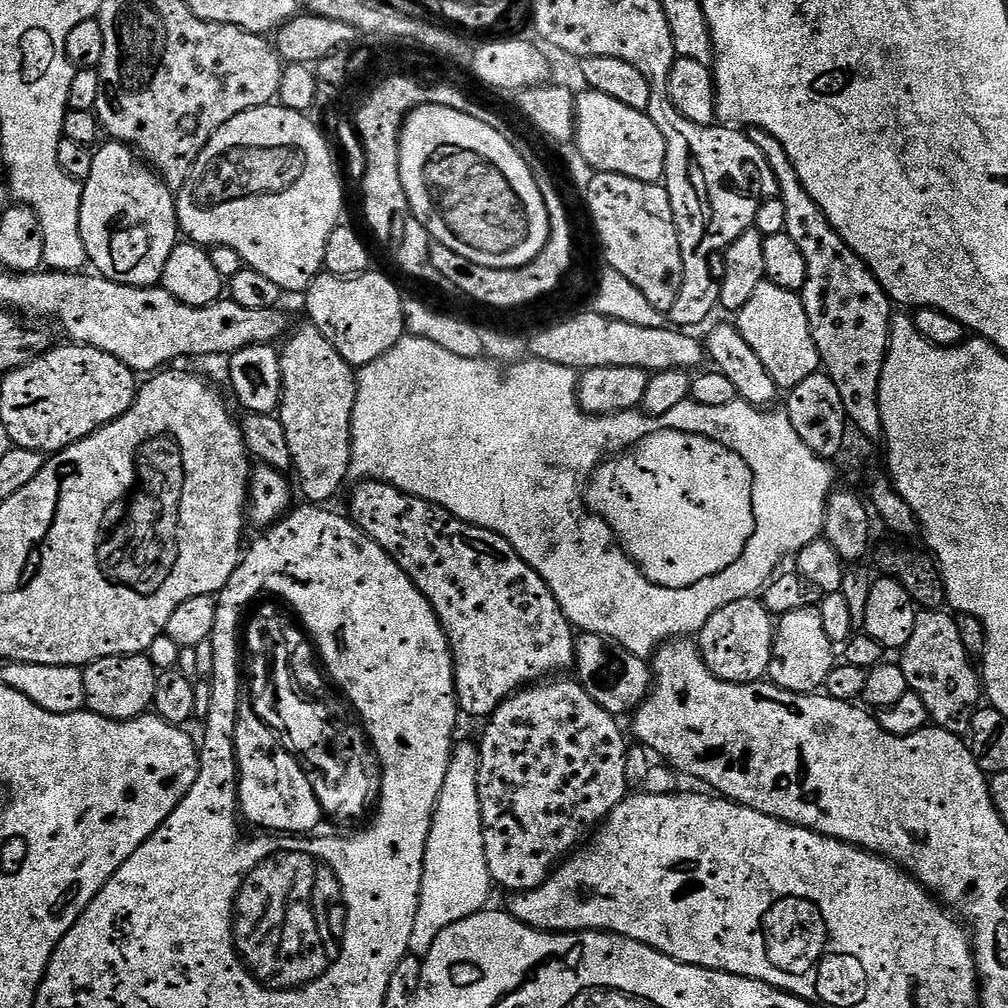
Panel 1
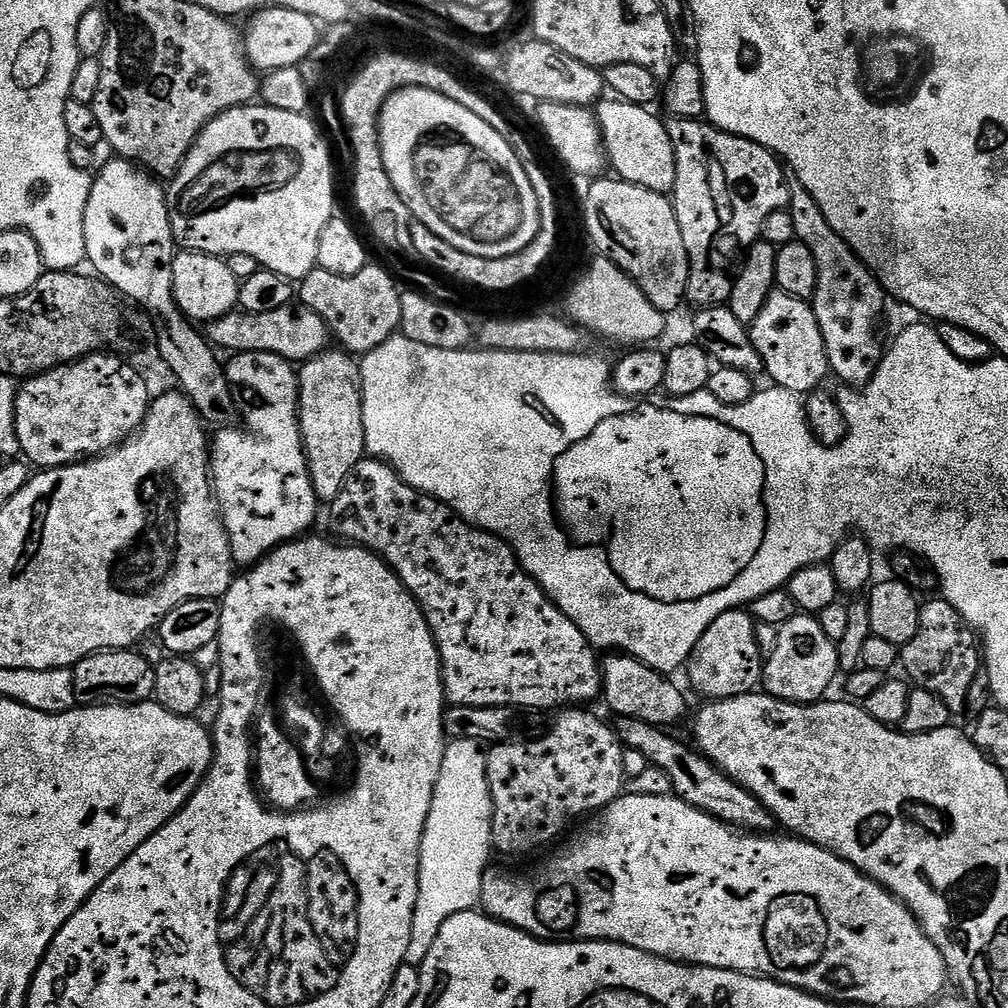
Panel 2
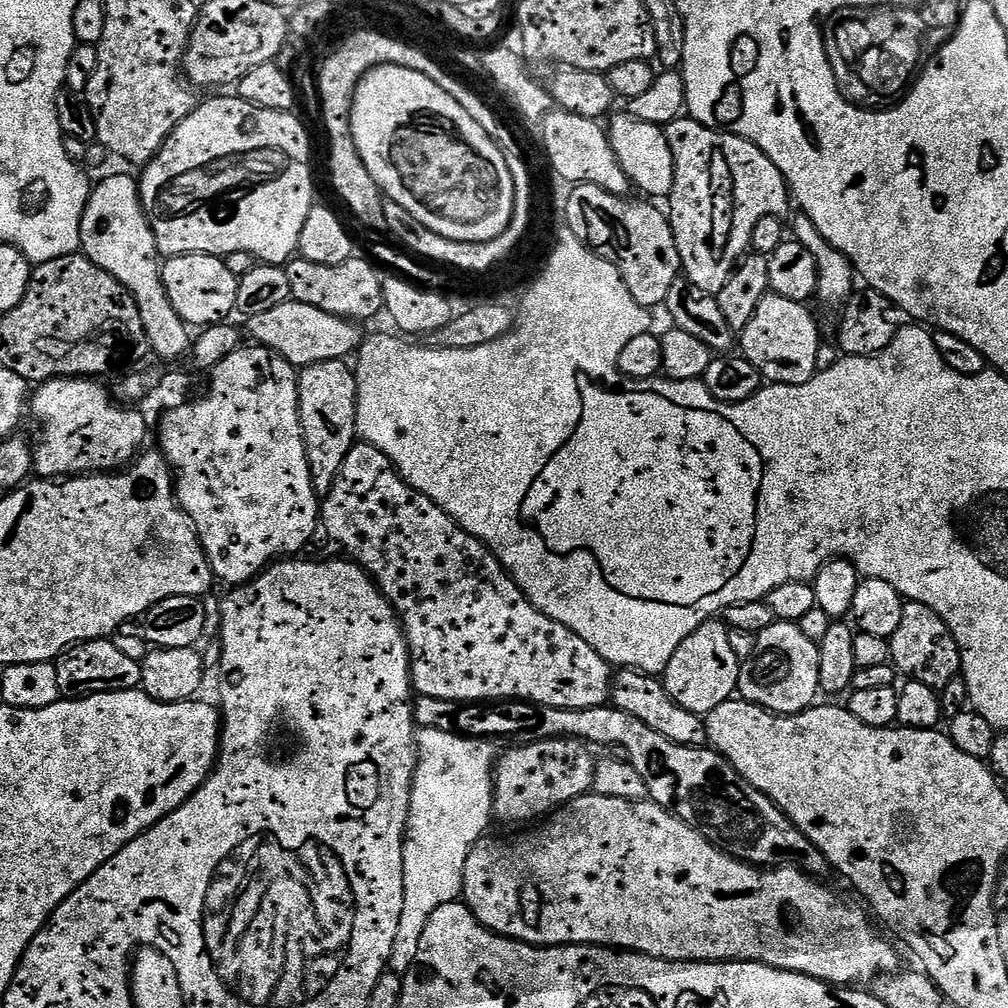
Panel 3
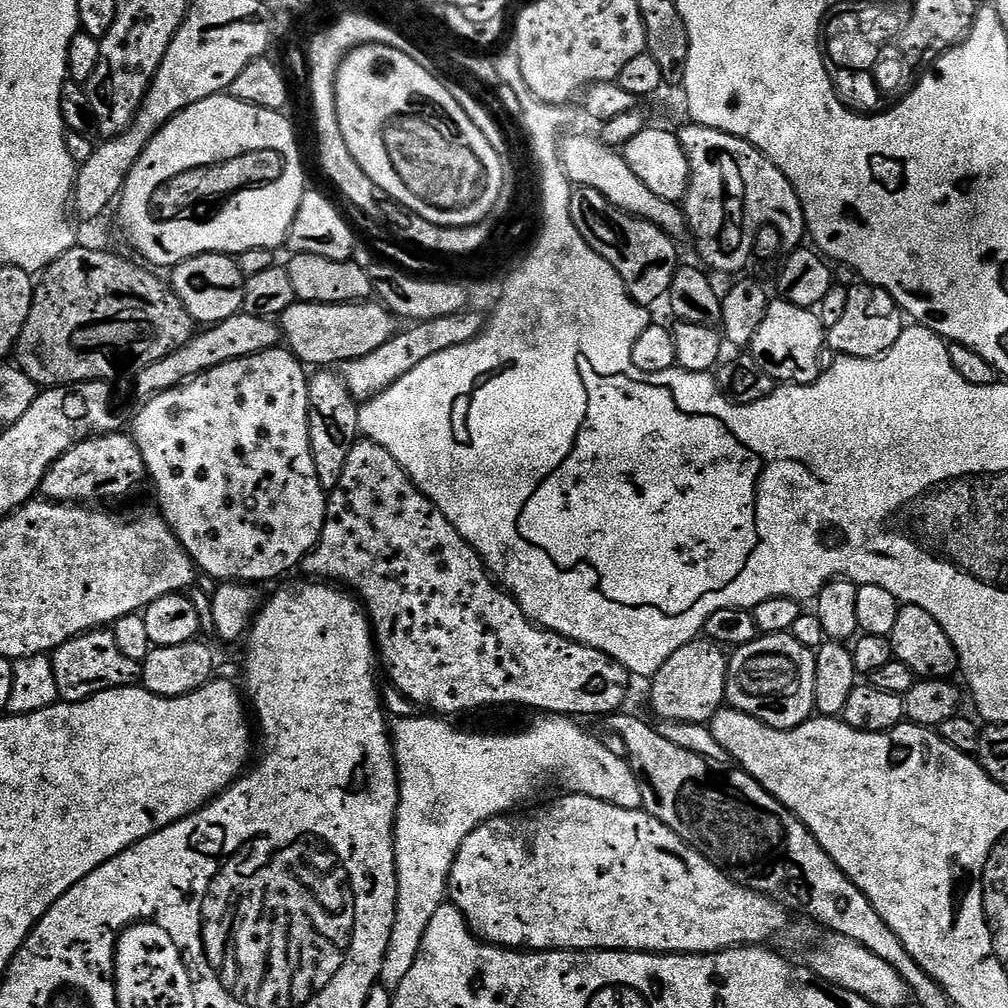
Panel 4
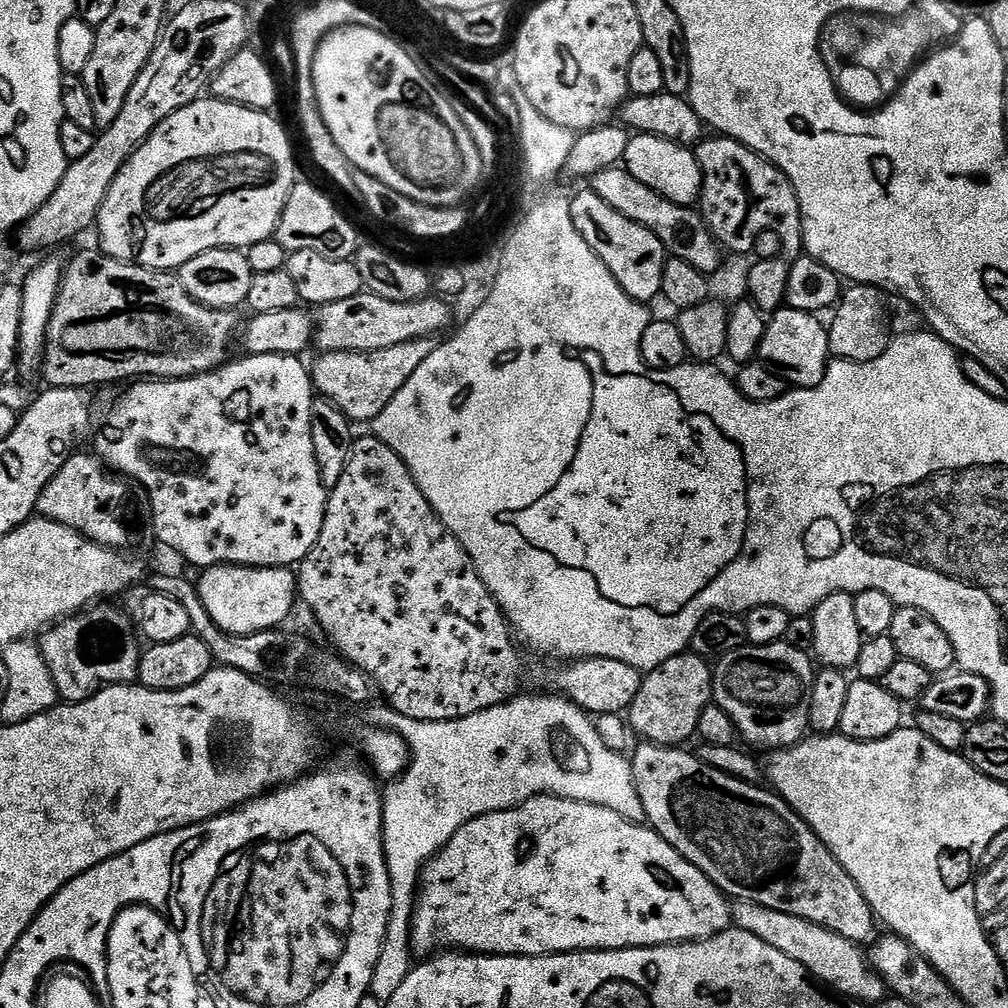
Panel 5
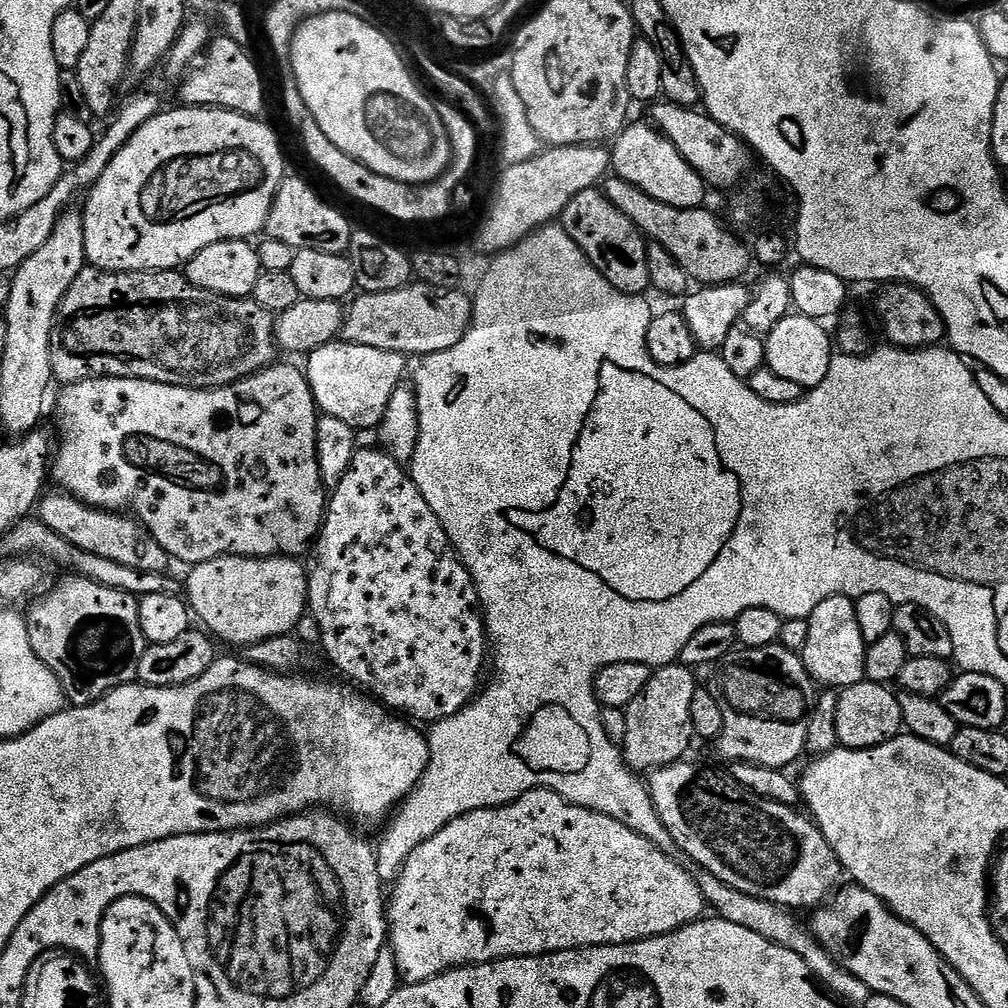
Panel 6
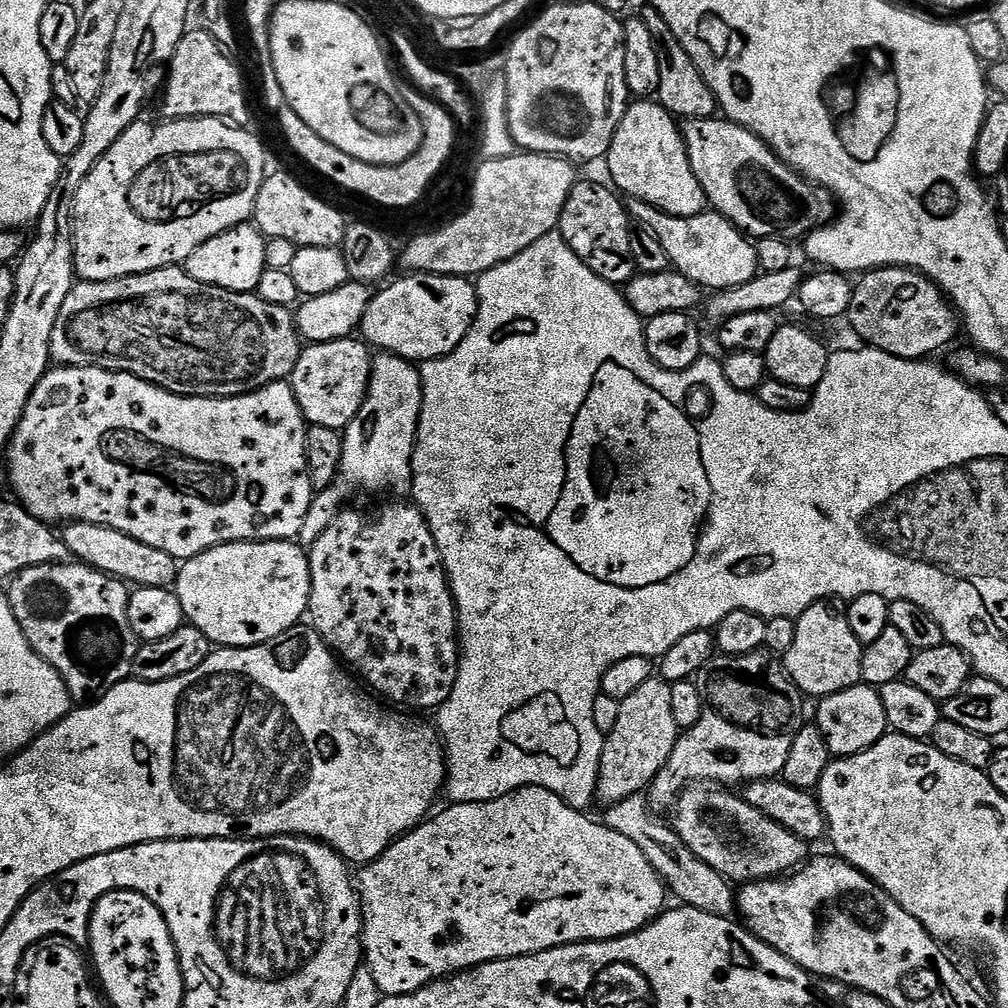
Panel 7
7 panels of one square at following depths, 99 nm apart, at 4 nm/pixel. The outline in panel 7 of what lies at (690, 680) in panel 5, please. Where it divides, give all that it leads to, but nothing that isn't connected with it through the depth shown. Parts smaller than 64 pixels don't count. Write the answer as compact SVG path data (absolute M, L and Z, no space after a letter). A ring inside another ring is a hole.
M653 678L620 701L618 722L604 738L600 777L596 783L596 800L599 803L620 804L640 791L643 793L664 769L670 754L674 754L682 729L678 722L674 722L674 709L670 707L671 689L669 681Z

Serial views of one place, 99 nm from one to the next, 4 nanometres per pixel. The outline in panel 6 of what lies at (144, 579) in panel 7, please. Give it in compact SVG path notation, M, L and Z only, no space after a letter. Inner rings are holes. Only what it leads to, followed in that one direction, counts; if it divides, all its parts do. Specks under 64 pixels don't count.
M63 490L50 492L41 495L38 501L38 519L54 534L58 534L58 537L64 538L70 546L84 550L86 554L96 554L98 558L110 558L110 562L130 566L130 570L142 570L150 574L169 571L168 552L162 550L162 546L158 546L156 539L148 533L148 529L139 520L128 514L91 508L89 504L75 500Z

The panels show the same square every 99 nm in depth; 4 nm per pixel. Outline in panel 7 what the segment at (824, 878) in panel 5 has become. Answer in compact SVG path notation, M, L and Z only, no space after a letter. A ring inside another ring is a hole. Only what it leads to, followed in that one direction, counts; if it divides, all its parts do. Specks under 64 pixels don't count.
M711 780L693 782L680 793L679 800L674 805L676 833L686 842L686 846L702 862L706 862L718 874L722 874L730 882L751 882L753 880L770 880L783 877L801 867L809 859L809 845L802 838L795 836L786 828L774 822L774 818L766 818L762 810L754 810L743 795L736 796L731 787Z

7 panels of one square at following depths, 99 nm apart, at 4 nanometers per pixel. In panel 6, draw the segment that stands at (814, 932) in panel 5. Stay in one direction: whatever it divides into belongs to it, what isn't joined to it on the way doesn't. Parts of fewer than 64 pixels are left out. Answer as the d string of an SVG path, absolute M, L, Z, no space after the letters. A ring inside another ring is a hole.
M701 871L698 883L704 895L705 905L711 911L713 908L716 911L713 913L719 919L734 922L734 926L746 926L746 930L754 930L754 934L762 934L762 938L766 938L786 950L794 950L794 954L798 954L798 958L802 958L802 962L806 962L806 966L810 966L812 973L831 990L834 996L840 997L845 1005L863 1006L868 1000L870 993L866 982L862 982L862 978L854 978L854 974L850 974L844 969L840 962L818 943L811 931L805 925L803 928L792 917L795 915L789 909L779 908L776 904L766 902L762 898L754 898L750 894L742 894L742 890L734 890L734 886L726 886L726 882L714 878L714 874L709 872Z

